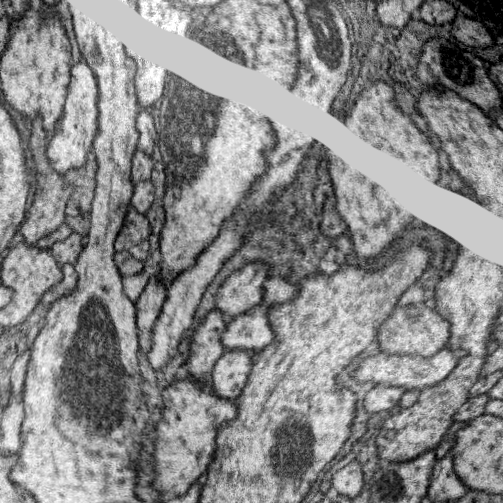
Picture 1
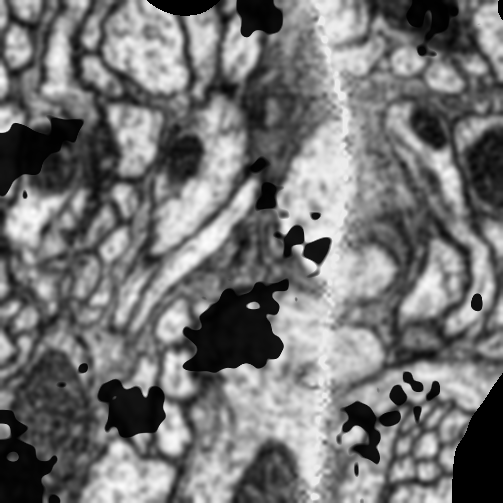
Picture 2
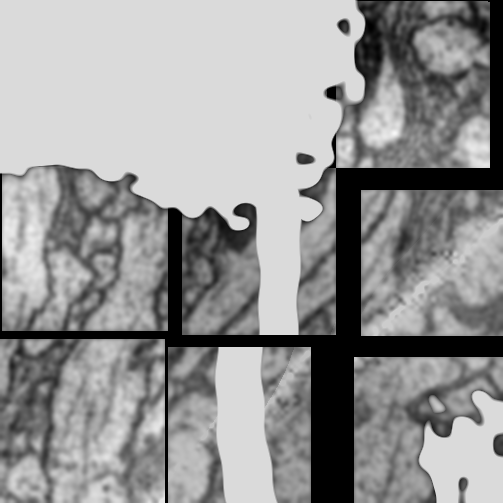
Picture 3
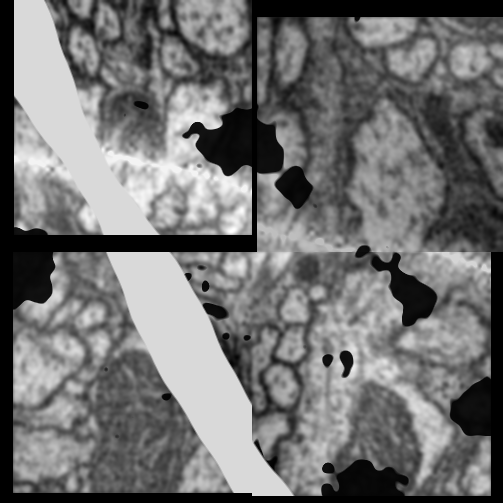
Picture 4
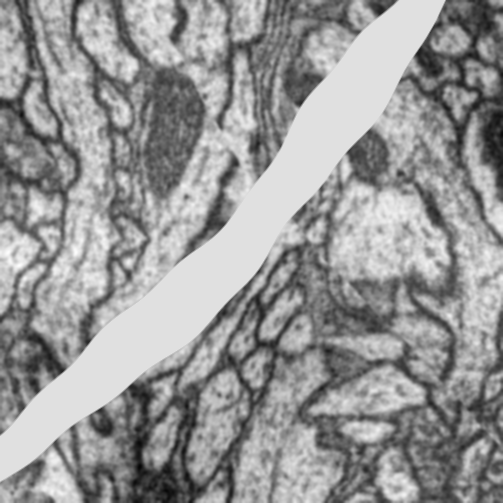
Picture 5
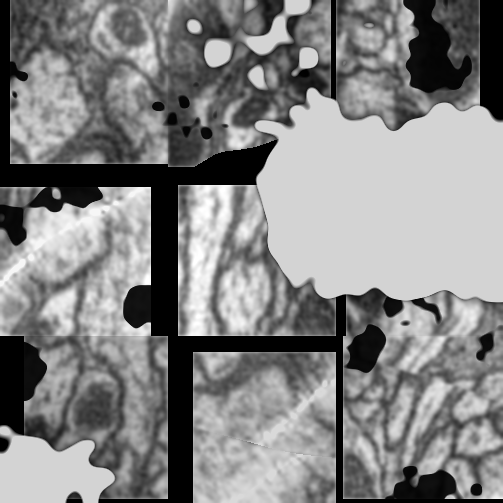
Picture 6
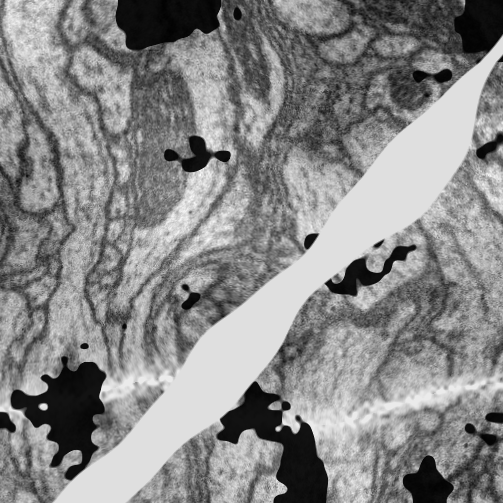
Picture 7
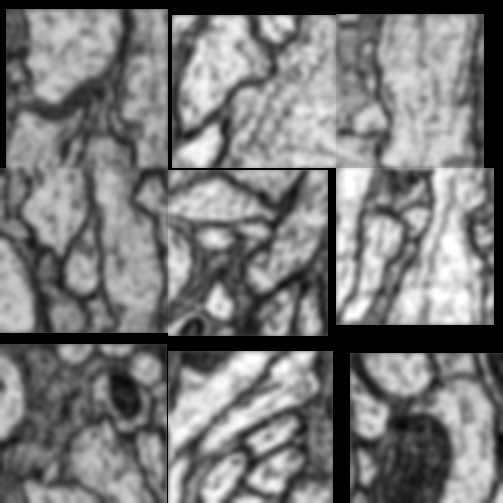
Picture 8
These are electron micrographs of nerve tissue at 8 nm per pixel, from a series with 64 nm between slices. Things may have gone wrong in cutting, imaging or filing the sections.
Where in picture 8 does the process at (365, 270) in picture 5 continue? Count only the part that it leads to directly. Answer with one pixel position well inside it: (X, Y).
(75, 45)

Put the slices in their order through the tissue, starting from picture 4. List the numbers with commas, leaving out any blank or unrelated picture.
4, 2, 6, 1, 7, 8, 3, 5

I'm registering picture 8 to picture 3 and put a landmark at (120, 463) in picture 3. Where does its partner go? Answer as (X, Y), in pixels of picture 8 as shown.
(458, 92)

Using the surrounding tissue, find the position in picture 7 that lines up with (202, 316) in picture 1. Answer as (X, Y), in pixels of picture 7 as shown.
(154, 318)

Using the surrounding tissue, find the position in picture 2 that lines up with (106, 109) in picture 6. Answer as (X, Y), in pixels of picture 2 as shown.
(388, 205)

